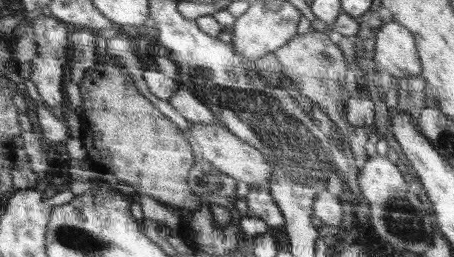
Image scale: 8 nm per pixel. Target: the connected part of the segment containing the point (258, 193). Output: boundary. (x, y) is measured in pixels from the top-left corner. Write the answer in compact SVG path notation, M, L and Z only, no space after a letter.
M250 186L248 196L244 199L248 206L248 216L260 218L267 223L269 228L285 225L282 213L272 198L270 189Z

